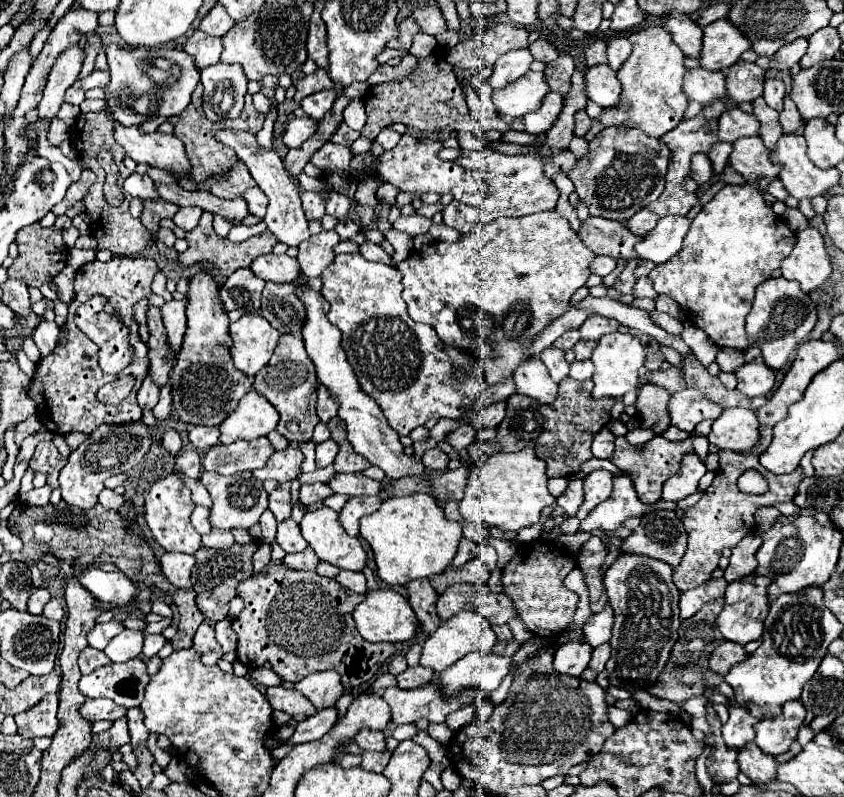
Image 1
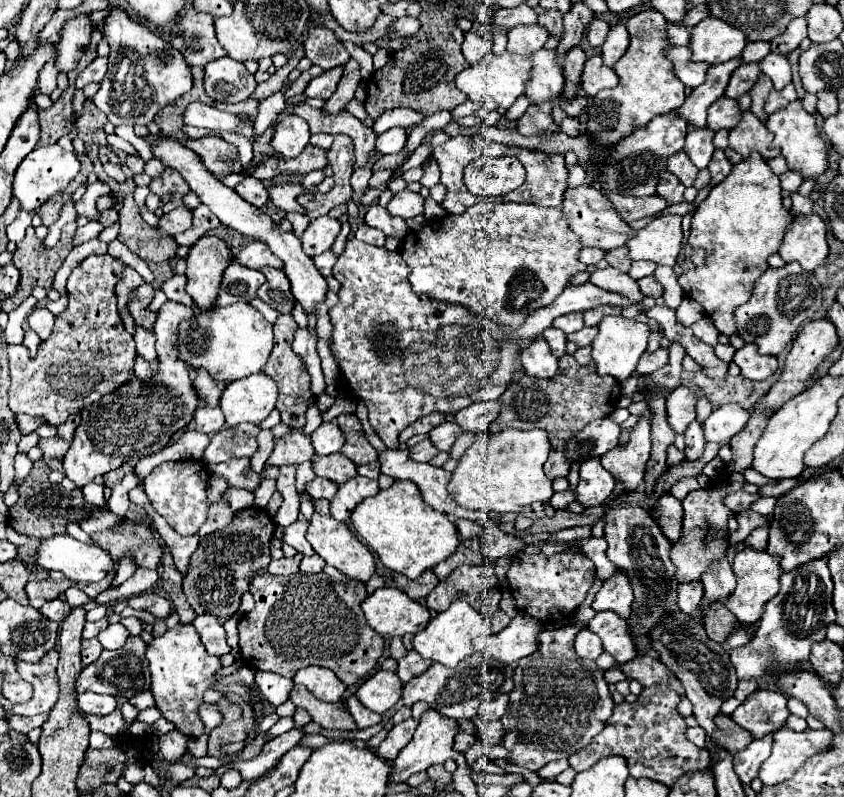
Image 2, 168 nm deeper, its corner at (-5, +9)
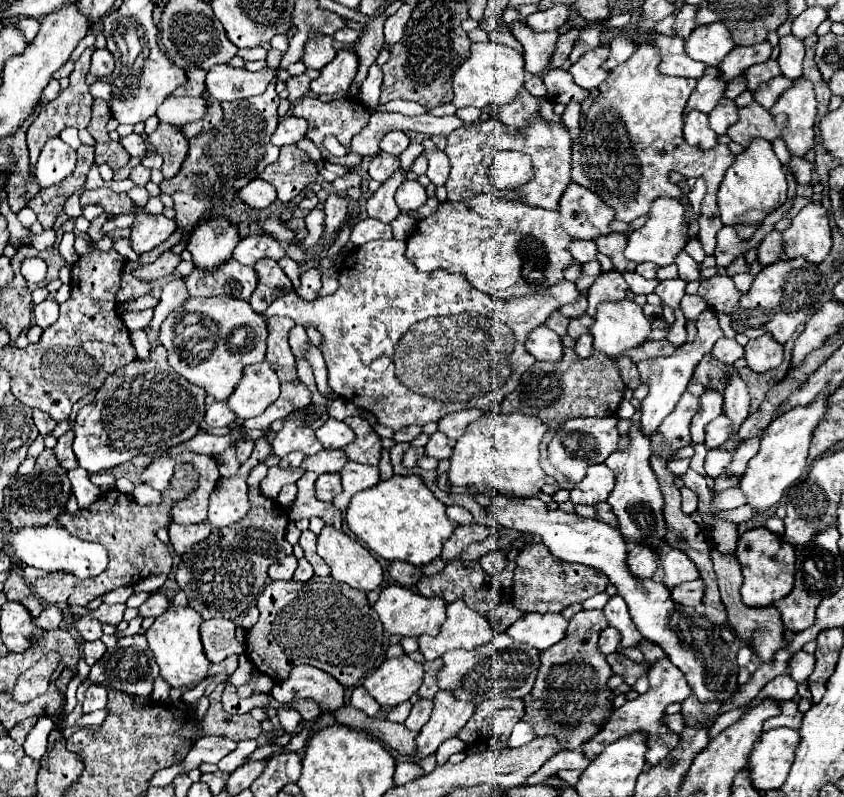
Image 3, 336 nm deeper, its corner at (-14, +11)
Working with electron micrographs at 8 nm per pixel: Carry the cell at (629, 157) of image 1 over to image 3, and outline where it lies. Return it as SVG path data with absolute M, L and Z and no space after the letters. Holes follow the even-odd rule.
M709 68L707 74L697 80L697 86L687 100L685 114L689 114L691 110L709 114L717 106L717 102L723 98L723 90L725 90L725 84L719 82L719 78L715 78L715 70Z

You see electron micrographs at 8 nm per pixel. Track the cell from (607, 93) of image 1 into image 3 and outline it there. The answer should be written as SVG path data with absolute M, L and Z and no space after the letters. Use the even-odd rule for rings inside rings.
M603 46L583 54L583 58L579 58L579 62L575 62L569 70L575 84L583 86L585 90L599 88L599 84L605 82L609 76L609 72L603 70L603 62L607 60L607 56L609 56L609 48Z

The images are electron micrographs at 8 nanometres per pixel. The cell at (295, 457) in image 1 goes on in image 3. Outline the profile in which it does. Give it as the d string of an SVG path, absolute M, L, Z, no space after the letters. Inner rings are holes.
M309 404L305 410L297 410L289 414L283 428L277 432L273 440L273 452L279 458L285 458L291 452L317 454L323 450L323 444L317 440L315 430L325 424L329 418L325 406Z

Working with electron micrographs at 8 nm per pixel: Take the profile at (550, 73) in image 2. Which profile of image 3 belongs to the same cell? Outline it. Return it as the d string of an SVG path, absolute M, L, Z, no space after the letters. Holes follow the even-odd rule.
M515 22L511 28L513 36L521 42L523 46L523 56L525 56L525 70L533 76L543 76L545 70L549 70L551 56L555 52L555 44L559 38L559 32L547 32L547 34L531 34L527 26L521 22Z

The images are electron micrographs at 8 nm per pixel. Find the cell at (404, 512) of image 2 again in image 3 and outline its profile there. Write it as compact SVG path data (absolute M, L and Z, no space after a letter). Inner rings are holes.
M415 474L393 476L391 480L355 494L345 512L345 520L351 532L367 544L371 552L389 562L403 560L413 566L425 566L439 558L443 544L457 528L457 524L447 518L445 504L441 504Z

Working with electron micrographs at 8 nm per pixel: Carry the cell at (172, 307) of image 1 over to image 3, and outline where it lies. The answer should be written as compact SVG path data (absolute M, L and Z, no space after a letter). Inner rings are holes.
M159 345L147 360L133 360L119 374L111 374L95 400L79 410L73 432L73 452L89 474L115 468L135 456L157 456L165 448L191 440L203 422L205 392L179 374L169 374L167 348Z

